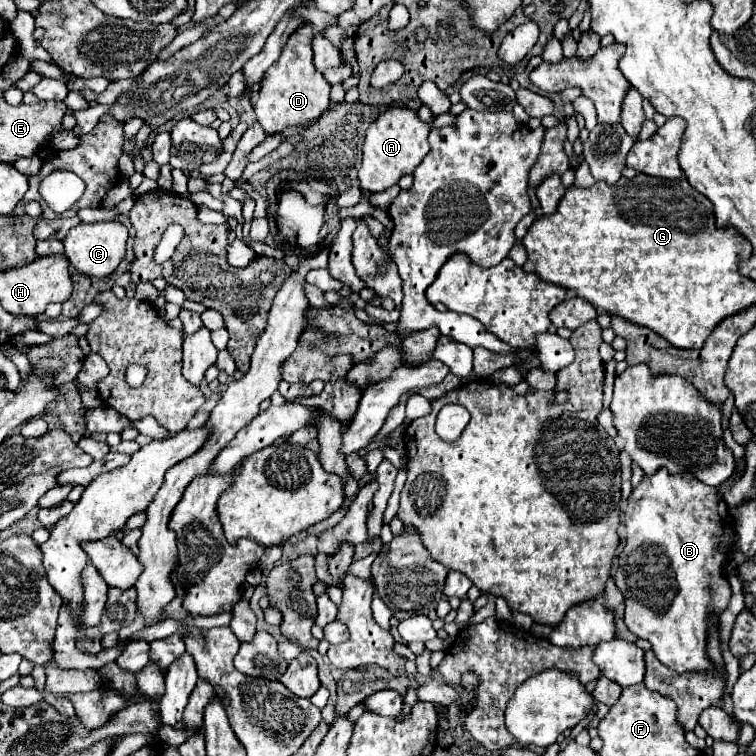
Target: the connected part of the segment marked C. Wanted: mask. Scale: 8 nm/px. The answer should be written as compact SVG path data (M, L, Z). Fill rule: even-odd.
M98 221L98 223L80 223L74 227L66 239L66 257L74 265L78 273L90 275L90 277L108 277L116 271L116 267L122 263L126 255L126 241L128 241L128 229L120 221Z

